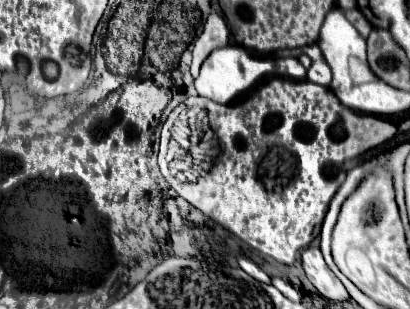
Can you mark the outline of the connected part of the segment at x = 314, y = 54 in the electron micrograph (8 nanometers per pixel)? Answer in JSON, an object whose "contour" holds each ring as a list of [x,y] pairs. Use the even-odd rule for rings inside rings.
{"contour":[[[316,44],[312,46],[304,46],[298,50],[300,54],[308,54],[312,58],[312,66],[308,68],[308,76],[306,80],[314,82],[314,84],[320,84],[320,86],[329,86],[330,80],[332,80],[332,74],[330,74],[330,68],[328,64],[324,62],[324,56],[320,52],[320,48]]]}

